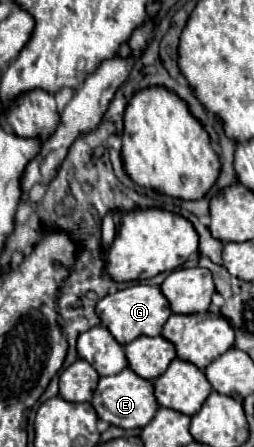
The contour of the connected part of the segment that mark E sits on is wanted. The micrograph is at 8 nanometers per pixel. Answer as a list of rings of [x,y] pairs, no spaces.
[[[124,368],[120,374],[100,378],[100,382],[94,390],[94,396],[92,396],[92,406],[100,420],[104,420],[112,426],[124,428],[124,430],[144,428],[158,412],[158,402],[154,398],[152,384],[148,380],[140,378],[138,374],[134,374],[130,368]]]

